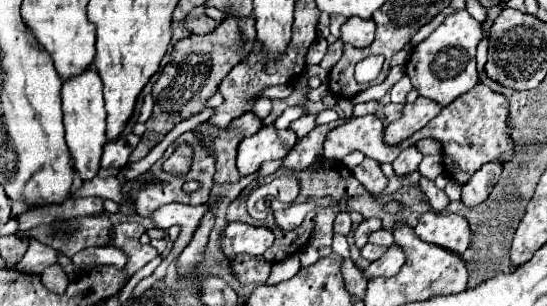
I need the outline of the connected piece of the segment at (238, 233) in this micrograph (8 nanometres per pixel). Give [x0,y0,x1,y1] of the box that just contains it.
[219,223,275,261]

